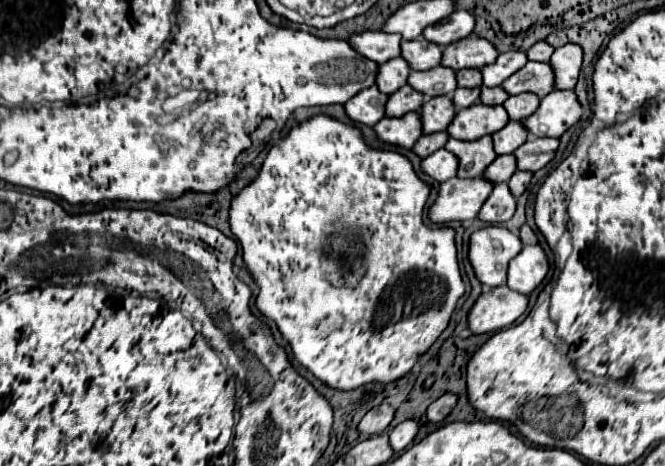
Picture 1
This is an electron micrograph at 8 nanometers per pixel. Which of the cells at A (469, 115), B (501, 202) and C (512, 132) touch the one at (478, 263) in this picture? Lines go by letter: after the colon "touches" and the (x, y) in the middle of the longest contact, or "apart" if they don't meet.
A: apart
B: touches (492, 224)
C: apart

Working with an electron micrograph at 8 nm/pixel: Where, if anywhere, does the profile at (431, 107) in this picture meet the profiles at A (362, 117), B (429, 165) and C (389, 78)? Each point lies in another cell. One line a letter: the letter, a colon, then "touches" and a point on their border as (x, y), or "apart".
A: apart
B: apart
C: apart

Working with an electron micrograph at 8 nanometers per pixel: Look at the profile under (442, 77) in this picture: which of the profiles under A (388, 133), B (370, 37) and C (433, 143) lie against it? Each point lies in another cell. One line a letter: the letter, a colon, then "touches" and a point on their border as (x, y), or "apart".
A: apart
B: apart
C: apart

